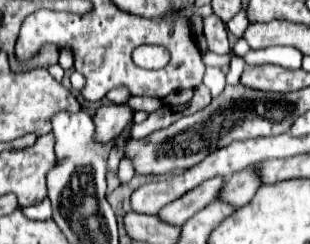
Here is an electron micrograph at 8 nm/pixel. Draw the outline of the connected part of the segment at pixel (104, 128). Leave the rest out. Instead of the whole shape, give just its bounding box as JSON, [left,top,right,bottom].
[94,105,132,143]

